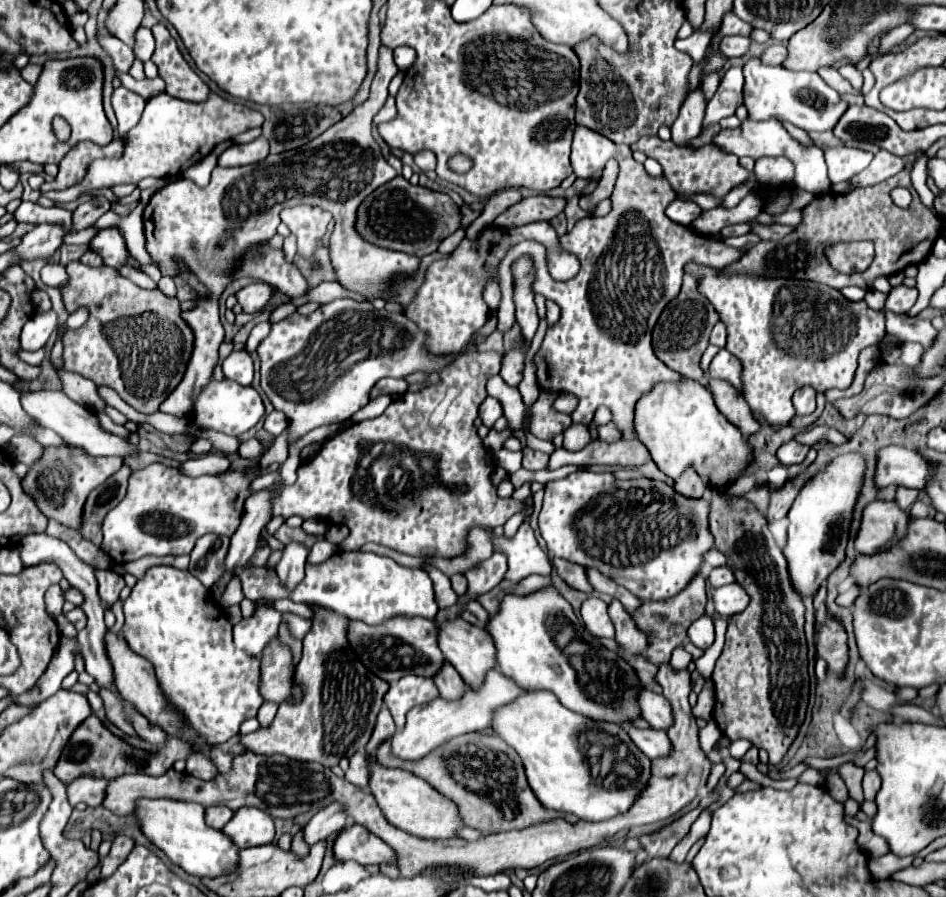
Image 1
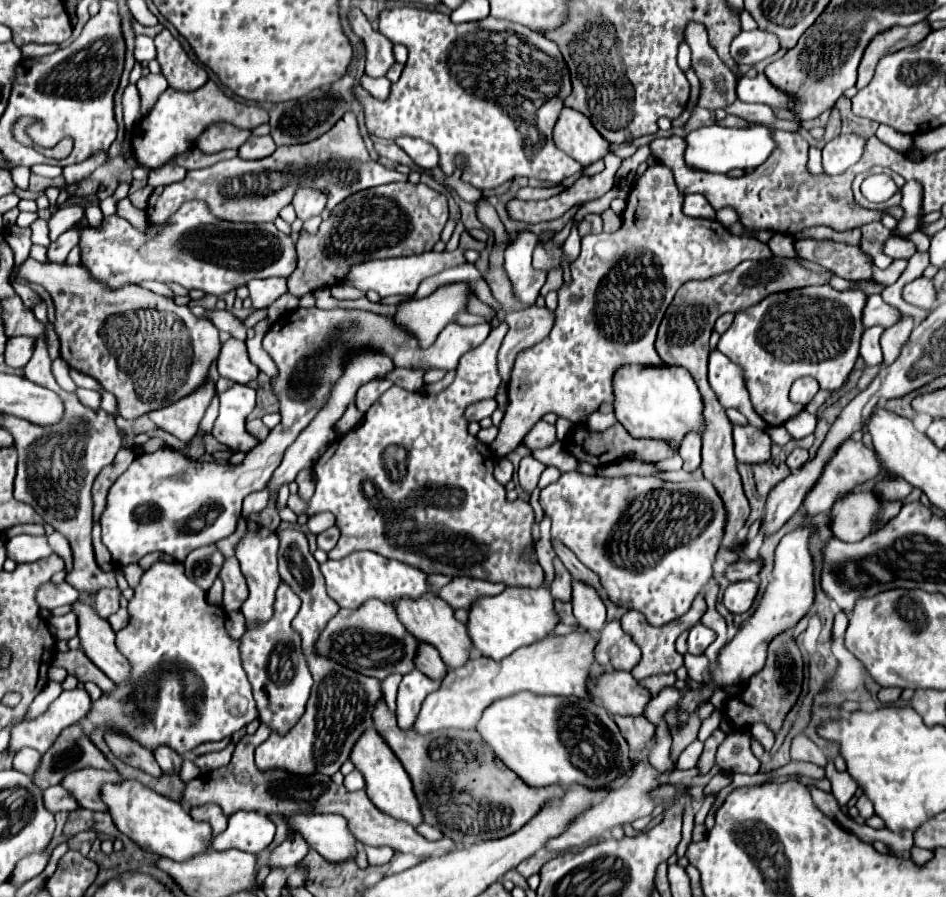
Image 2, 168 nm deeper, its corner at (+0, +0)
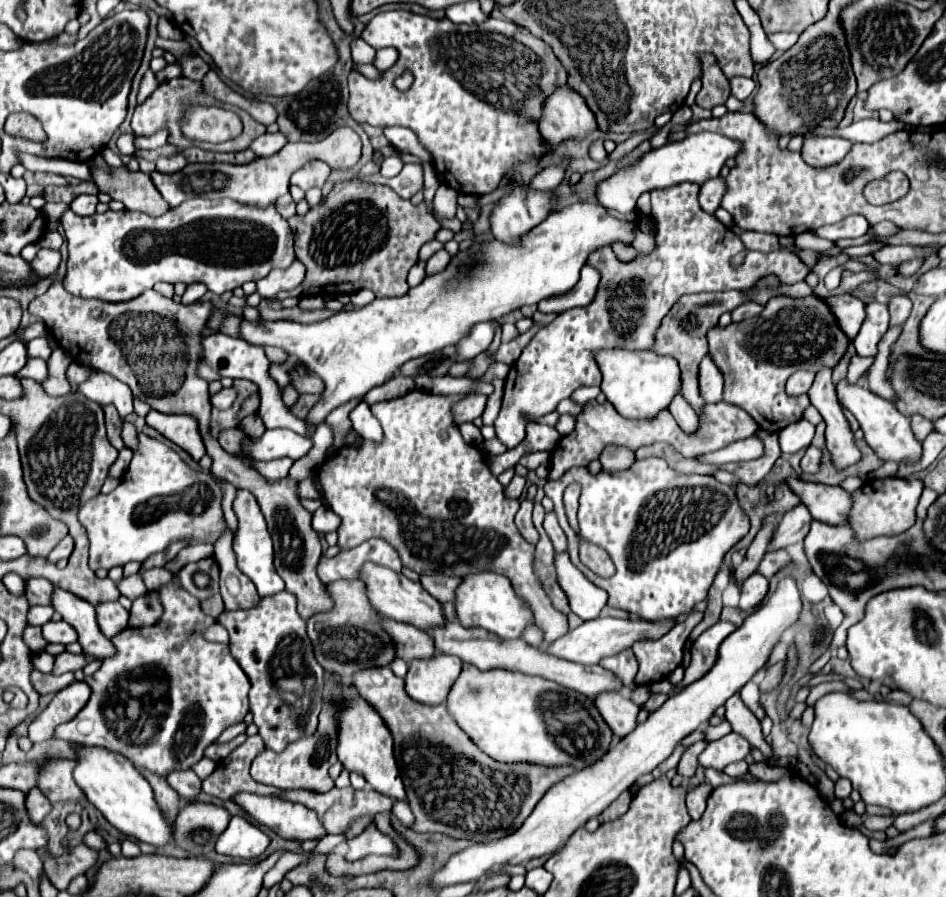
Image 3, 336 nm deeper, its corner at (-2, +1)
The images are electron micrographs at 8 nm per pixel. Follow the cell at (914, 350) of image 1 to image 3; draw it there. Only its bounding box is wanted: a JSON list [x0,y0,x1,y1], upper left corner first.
[889,296,911,326]

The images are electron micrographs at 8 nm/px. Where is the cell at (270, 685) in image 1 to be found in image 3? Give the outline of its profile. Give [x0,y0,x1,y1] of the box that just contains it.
[217,592,325,752]

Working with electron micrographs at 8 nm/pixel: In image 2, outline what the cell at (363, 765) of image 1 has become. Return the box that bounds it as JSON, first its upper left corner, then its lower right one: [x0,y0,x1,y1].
[343,769,365,791]

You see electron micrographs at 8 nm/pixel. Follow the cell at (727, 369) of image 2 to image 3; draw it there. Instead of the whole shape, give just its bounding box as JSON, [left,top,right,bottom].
[699,356,723,404]

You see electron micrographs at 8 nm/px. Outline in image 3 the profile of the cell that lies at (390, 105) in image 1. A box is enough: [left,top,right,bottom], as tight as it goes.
[351,38,375,64]

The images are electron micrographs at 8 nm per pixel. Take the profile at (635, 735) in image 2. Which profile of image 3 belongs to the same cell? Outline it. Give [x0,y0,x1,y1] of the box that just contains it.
[595,692,639,738]

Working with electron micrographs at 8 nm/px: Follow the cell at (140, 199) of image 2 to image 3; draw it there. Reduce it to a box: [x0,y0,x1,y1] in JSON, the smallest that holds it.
[91,168,167,216]

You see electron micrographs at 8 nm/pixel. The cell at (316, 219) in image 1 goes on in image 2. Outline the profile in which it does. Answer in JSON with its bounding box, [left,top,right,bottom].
[293,187,327,221]

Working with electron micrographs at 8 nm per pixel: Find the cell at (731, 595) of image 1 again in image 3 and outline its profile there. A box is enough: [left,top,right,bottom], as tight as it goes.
[739,574,769,610]

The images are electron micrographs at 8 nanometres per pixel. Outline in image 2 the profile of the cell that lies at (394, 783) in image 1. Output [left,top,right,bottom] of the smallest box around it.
[349,727,421,827]

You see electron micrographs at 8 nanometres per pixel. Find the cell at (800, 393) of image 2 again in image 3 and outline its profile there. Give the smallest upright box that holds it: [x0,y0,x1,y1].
[787,370,815,396]

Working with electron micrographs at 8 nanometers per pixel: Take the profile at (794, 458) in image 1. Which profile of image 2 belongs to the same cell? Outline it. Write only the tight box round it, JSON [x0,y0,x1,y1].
[787,449,809,473]

